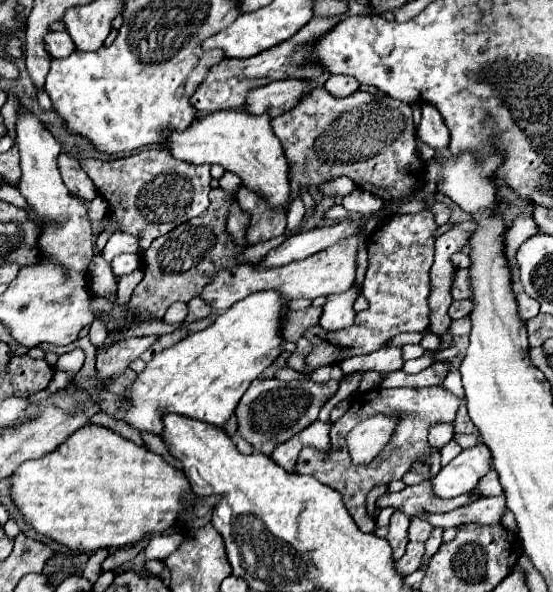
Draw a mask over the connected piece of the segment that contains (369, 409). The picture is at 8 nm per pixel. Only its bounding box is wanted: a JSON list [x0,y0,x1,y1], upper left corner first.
[297,387,463,533]

